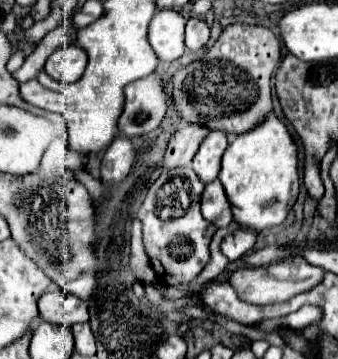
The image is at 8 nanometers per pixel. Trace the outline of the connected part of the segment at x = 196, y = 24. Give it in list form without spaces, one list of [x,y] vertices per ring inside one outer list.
[[[190,16],[186,22],[186,46],[190,50],[200,50],[208,44],[210,28],[200,16]]]

